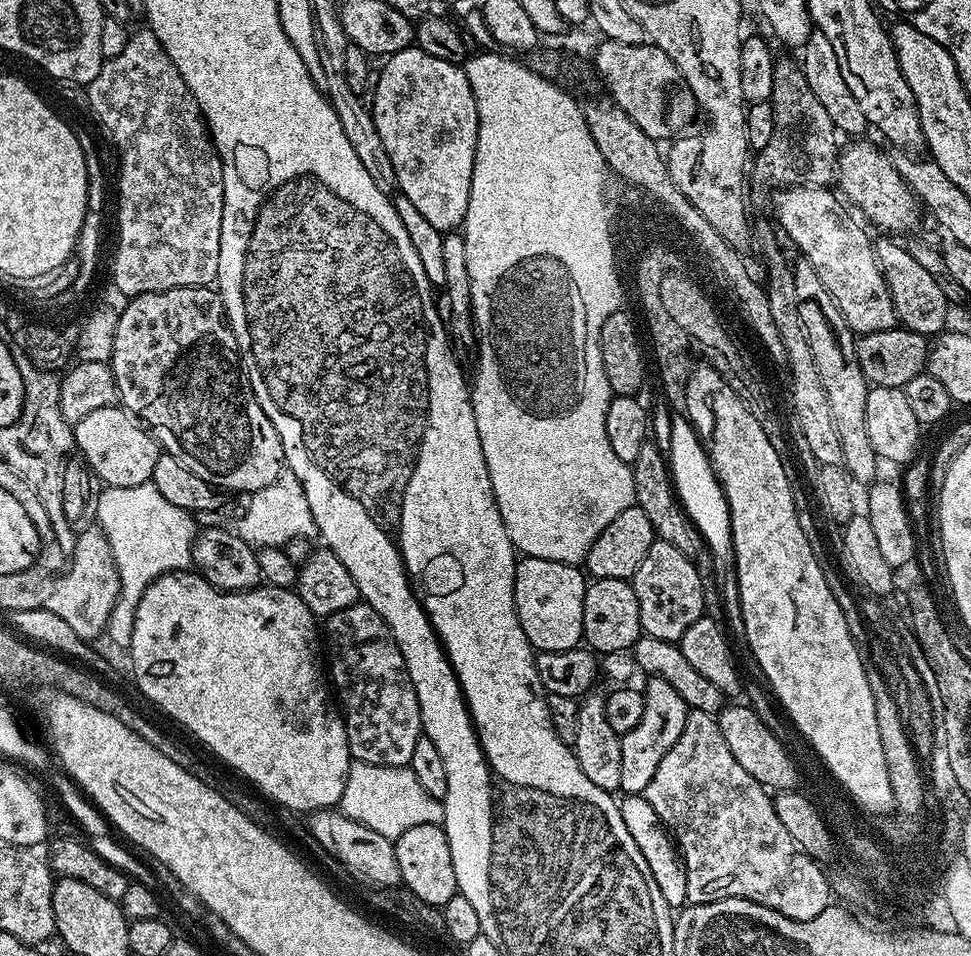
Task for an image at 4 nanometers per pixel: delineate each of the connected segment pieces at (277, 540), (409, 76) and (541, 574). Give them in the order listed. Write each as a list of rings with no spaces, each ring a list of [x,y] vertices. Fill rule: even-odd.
[[[283,471],[262,490],[251,493],[247,497],[248,509],[244,517],[234,524],[234,531],[253,548],[279,548],[290,538],[309,538],[317,535],[314,514],[310,514],[310,502],[306,502],[306,490],[302,490],[302,482],[290,471]]]
[[[415,46],[396,52],[383,61],[380,77],[375,77],[376,93],[370,96],[370,111],[378,135],[394,166],[399,195],[410,198],[426,222],[434,230],[455,233],[466,218],[470,202],[470,182],[476,161],[478,142],[478,106],[474,102],[474,90],[466,78],[463,67],[451,64],[442,58],[433,58]]]
[[[526,556],[516,561],[514,606],[518,622],[536,652],[561,652],[583,641],[582,602],[586,576],[575,564]],[[581,572],[581,573],[580,573]]]

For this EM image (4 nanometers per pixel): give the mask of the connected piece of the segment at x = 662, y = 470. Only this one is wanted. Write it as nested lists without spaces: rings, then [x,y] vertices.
[[[655,442],[644,444],[638,453],[638,458],[631,465],[634,474],[634,490],[636,491],[635,507],[641,508],[646,514],[646,518],[650,518],[657,537],[670,542],[670,546],[678,546],[678,550],[682,550],[682,554],[686,554],[686,558],[690,558],[697,566],[707,565],[710,556],[706,551],[704,539],[694,526],[692,519],[684,513],[684,507],[680,503],[676,489],[673,488],[669,463],[661,445],[659,448]]]

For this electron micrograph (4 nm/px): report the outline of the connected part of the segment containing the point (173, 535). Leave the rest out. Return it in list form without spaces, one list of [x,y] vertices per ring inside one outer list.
[[[151,482],[142,486],[105,487],[96,497],[95,523],[106,534],[120,575],[120,597],[108,619],[106,636],[118,647],[131,649],[134,616],[142,594],[168,572],[185,571],[193,563],[192,544],[198,535],[197,517],[166,502]]]

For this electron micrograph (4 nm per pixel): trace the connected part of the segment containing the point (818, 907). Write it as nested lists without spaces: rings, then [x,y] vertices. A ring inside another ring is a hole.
[[[702,710],[689,711],[686,726],[682,730],[682,734],[678,734],[678,742],[674,742],[674,746],[670,746],[670,750],[666,750],[666,758],[662,758],[662,762],[658,762],[658,770],[654,770],[654,776],[650,778],[650,784],[646,786],[642,795],[648,799],[650,806],[654,806],[654,814],[658,814],[658,818],[668,829],[683,859],[688,904],[718,902],[722,898],[746,898],[758,902],[770,910],[778,910],[778,914],[795,920],[816,920],[818,914],[822,914],[822,910],[830,907],[830,900],[828,900],[830,898],[829,877],[820,870],[821,865],[805,854],[796,845],[794,838],[790,838],[790,834],[786,834],[786,826],[782,826],[782,822],[778,819],[778,814],[772,805],[773,799],[764,785],[758,783],[754,778],[750,778],[750,774],[746,774],[746,770],[742,770],[742,766],[738,766],[734,754],[730,754],[730,746],[726,746],[726,738],[722,738],[720,721],[716,716],[706,714]]]

